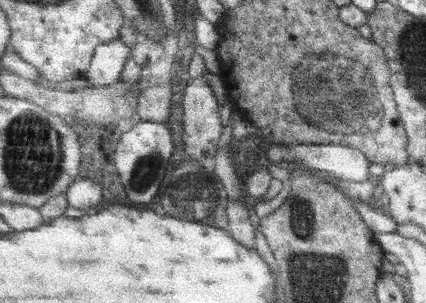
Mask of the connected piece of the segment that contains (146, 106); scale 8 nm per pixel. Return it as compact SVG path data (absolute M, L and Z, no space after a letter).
M149 86L138 97L142 120L167 124L173 107L173 91L169 87Z

